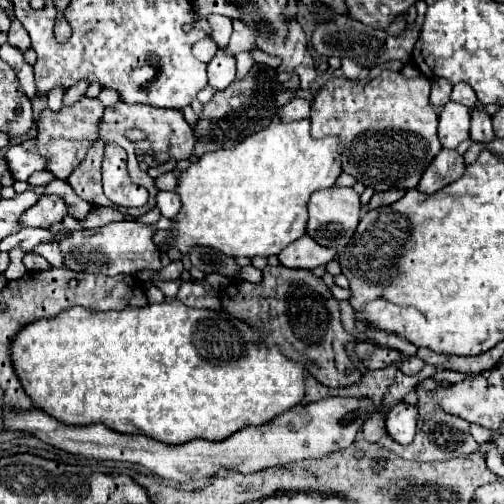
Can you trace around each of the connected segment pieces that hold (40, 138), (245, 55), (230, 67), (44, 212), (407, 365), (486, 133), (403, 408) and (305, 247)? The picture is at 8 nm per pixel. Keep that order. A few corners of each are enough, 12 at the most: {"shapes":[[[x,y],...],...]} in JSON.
{"shapes":[[[101,102],[41,112],[26,150],[67,180],[97,138]],[[251,52],[237,54],[236,79],[253,68],[255,60]],[[219,48],[207,64],[201,104],[235,80],[235,56]],[[43,194],[21,226],[49,228],[67,216],[59,196]],[[413,356],[403,360],[399,368],[403,374],[417,374],[423,360]],[[473,110],[469,138],[487,144],[495,138],[491,118]],[[399,402],[387,414],[387,432],[399,444],[417,434],[417,404]],[[307,234],[289,244],[279,262],[311,270],[337,256]]]}

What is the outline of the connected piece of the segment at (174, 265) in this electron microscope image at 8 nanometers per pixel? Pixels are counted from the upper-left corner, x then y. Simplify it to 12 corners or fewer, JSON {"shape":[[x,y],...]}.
{"shape":[[179,260],[159,270],[163,280],[175,280],[183,272]]}

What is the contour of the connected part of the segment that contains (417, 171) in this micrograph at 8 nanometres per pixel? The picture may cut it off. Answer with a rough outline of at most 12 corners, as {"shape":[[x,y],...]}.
{"shape":[[329,80],[311,136],[375,192],[417,188],[439,154],[431,82]]}

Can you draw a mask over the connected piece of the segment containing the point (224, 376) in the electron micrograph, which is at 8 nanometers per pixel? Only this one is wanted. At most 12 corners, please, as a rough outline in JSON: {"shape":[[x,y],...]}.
{"shape":[[83,306],[13,338],[31,402],[165,444],[305,396],[223,310]]}

